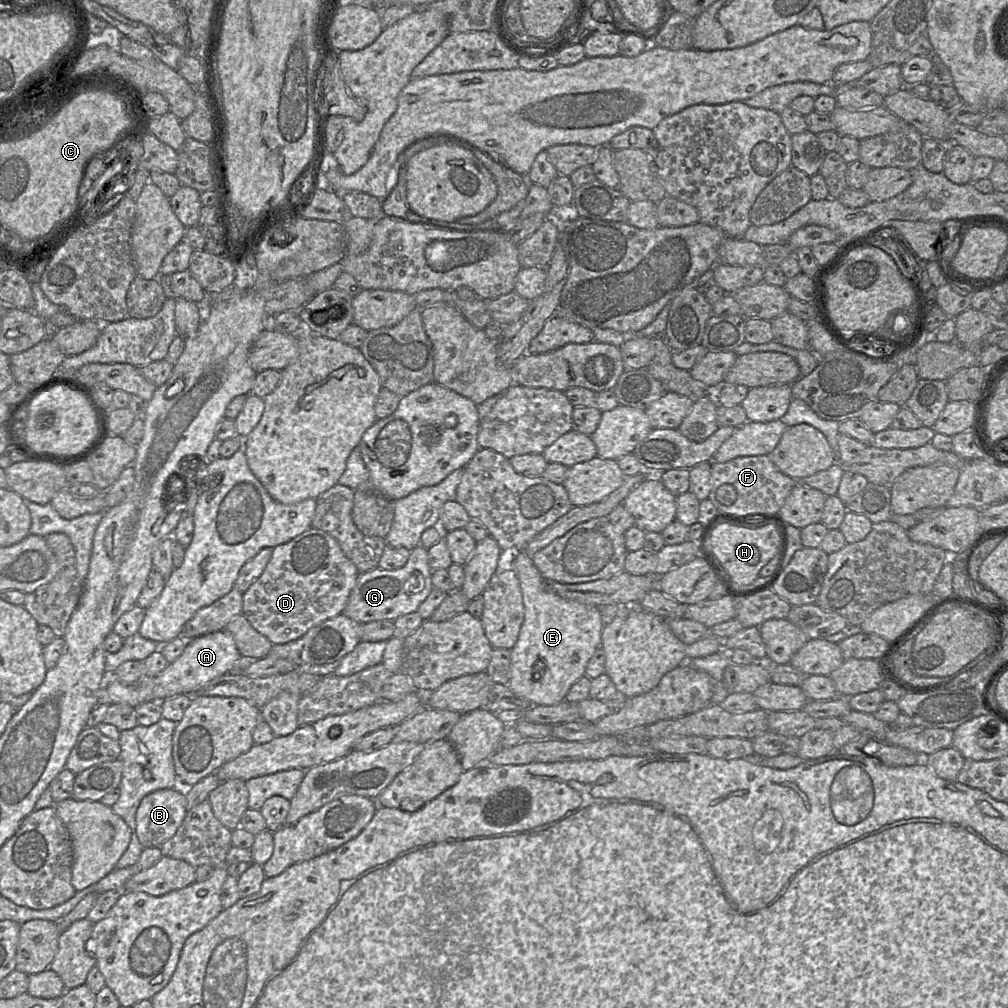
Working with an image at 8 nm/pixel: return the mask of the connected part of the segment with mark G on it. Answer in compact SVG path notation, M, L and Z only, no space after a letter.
M418 545L411 550L408 561L401 568L384 570L376 567L360 573L342 613L359 623L394 621L400 616L416 612L432 589L432 569L428 562L428 551L422 545Z

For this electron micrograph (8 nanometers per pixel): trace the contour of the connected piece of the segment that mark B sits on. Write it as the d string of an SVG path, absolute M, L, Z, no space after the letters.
M161 789L141 800L136 811L136 833L143 848L160 848L174 836L187 813L185 790Z

